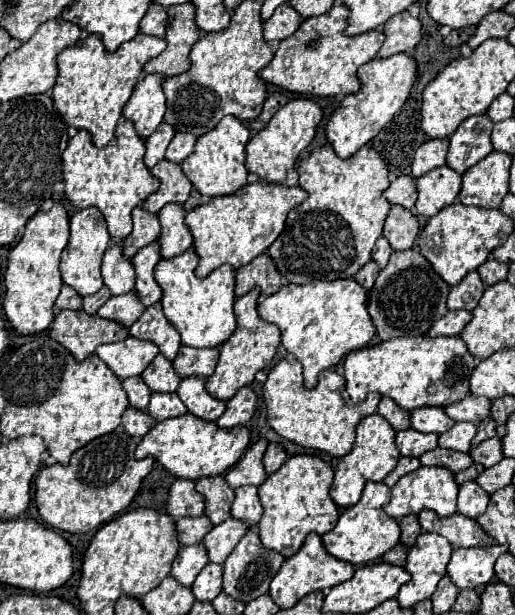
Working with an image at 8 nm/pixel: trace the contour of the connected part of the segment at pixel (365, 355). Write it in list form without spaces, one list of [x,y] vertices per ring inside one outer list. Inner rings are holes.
[[[399,337],[373,347],[351,351],[343,363],[345,389],[351,401],[359,403],[367,393],[377,391],[391,397],[401,409],[413,411],[419,407],[447,407],[469,395],[469,377],[475,359],[459,337]]]

